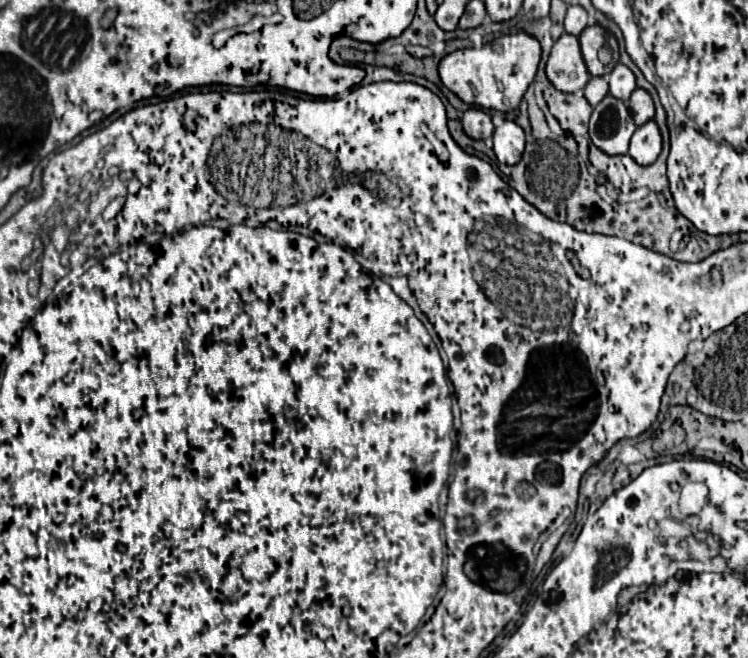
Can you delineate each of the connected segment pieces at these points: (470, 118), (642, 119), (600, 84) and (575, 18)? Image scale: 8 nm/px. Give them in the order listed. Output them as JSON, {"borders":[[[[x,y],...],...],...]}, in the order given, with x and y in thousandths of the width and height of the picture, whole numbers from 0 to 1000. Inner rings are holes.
{"borders":[[[[626,164],[618,176],[620,201],[634,213],[650,213],[658,207],[658,179],[644,164]]],[[[850,134],[840,152],[840,164],[848,176],[848,185],[856,191],[856,188],[864,188],[864,182],[872,182],[874,179],[874,155],[869,149],[869,143],[861,137],[861,134]]],[[[810,116],[789,119],[789,125],[786,125],[783,134],[781,134],[781,146],[783,146],[783,152],[786,152],[791,161],[799,158],[810,143],[813,143],[813,122],[810,122]]],[[[770,6],[770,9],[759,9],[757,30],[754,30],[754,43],[757,43],[757,49],[773,55],[783,40],[786,40],[786,21],[783,21],[783,15],[781,15],[775,6]]]]}

